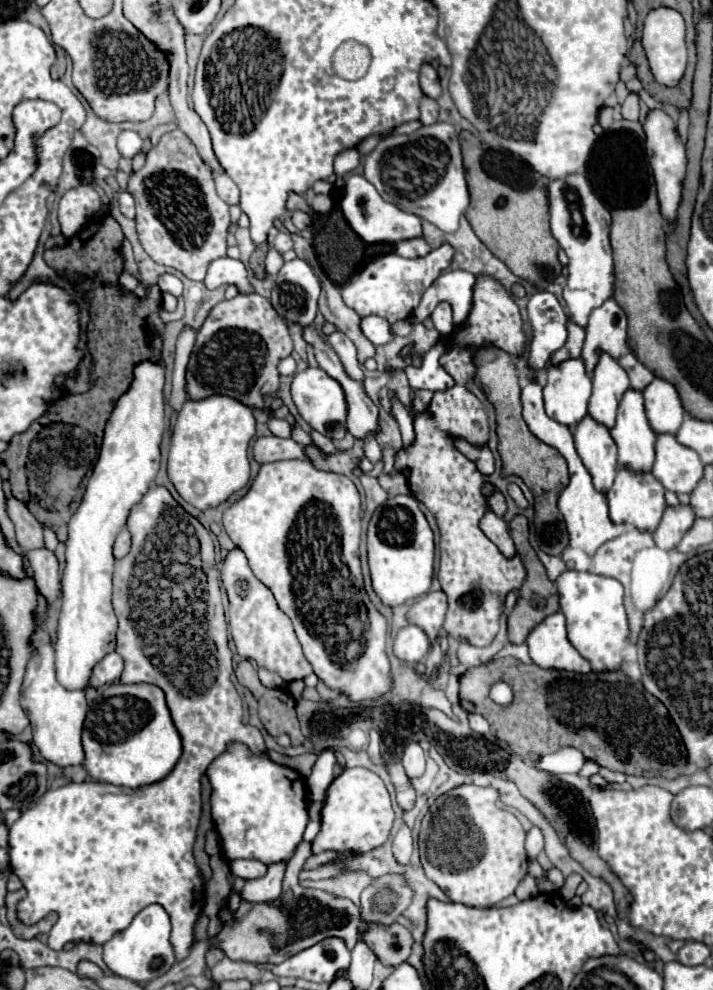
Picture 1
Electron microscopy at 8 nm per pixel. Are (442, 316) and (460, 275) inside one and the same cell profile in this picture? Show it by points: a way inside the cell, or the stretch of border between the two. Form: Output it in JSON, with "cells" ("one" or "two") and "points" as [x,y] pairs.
{"cells":"two","points":[[431,317],[432,312],[436,309],[436,306],[441,301],[448,302],[448,304],[451,304],[453,310],[453,319],[455,321],[456,329]]}

